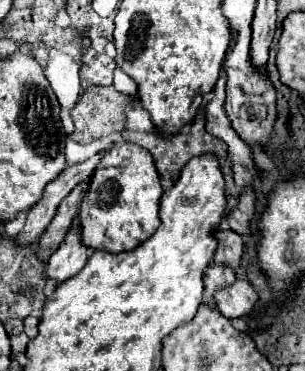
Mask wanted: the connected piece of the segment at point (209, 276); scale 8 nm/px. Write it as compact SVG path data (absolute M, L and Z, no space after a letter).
M210 263L206 267L206 273L204 273L204 291L206 291L206 299L208 299L208 305L210 307L216 307L214 305L214 299L212 295L224 287L230 287L236 279L236 271L230 269L228 265L218 265L218 263Z

